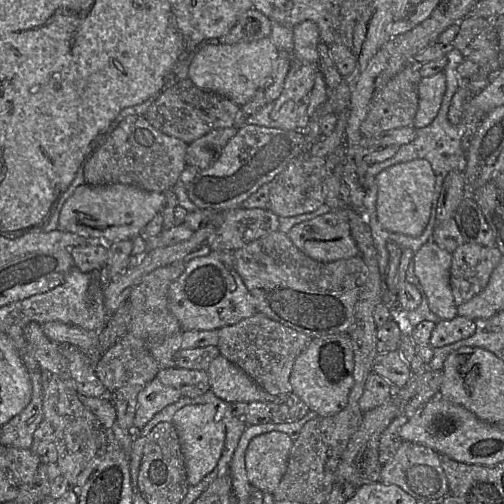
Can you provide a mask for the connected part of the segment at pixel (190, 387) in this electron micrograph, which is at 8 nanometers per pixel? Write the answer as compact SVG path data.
M180 367L161 368L157 378L162 384L178 389L183 397L194 398L210 390L206 371Z

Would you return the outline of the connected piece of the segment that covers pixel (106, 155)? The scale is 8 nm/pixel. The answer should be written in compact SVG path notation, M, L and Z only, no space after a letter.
M129 116L83 162L85 182L89 185L128 184L165 193L174 187L186 168L187 147L184 141L155 129L143 116Z

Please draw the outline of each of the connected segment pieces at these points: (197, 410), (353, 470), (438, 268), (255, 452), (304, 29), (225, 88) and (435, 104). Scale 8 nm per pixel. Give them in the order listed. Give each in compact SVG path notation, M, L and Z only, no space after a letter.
M213 404L188 405L179 409L172 423L179 436L189 486L198 484L216 466L225 444L225 425Z
M395 390L382 405L363 413L362 421L348 442L336 470L336 481L348 482L355 487L380 482L382 465L379 462L379 443L383 431L398 416Z
M429 240L414 254L413 265L431 312L440 320L456 317L457 307L450 287L451 253Z
M271 431L254 437L245 453L250 484L263 493L272 494L287 467L293 441L284 432Z
M305 20L293 27L293 61L297 65L318 63L317 45L321 41L317 25Z
M270 37L234 45L204 45L195 52L188 78L202 90L217 93L238 106L247 104L270 76L279 51Z
M439 72L431 77L422 78L418 85L418 110L413 121L416 129L422 129L435 119L446 91L446 77Z

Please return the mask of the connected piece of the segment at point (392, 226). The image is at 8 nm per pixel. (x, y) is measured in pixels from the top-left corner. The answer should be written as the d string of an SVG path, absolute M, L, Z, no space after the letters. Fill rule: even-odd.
M425 159L399 163L380 172L376 178L378 188L376 214L383 229L418 237L424 231L431 214L435 175Z

